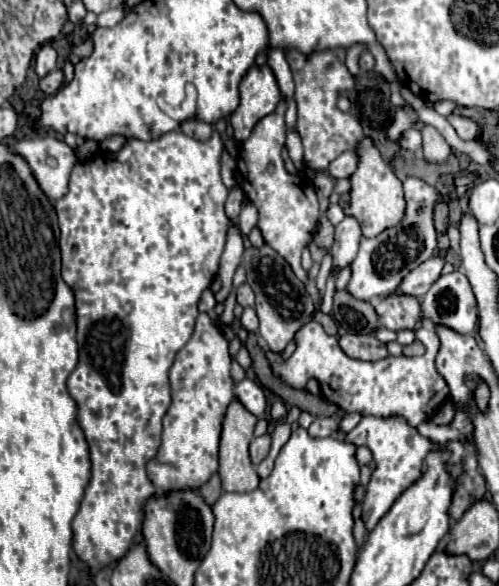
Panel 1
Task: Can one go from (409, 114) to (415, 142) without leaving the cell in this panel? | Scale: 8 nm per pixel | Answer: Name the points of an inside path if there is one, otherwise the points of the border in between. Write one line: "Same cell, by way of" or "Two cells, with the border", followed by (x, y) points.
Two cells, with the border (396, 144), (399, 142), (399, 139), (401, 138), (403, 131), (406, 131), (410, 128), (414, 128)

